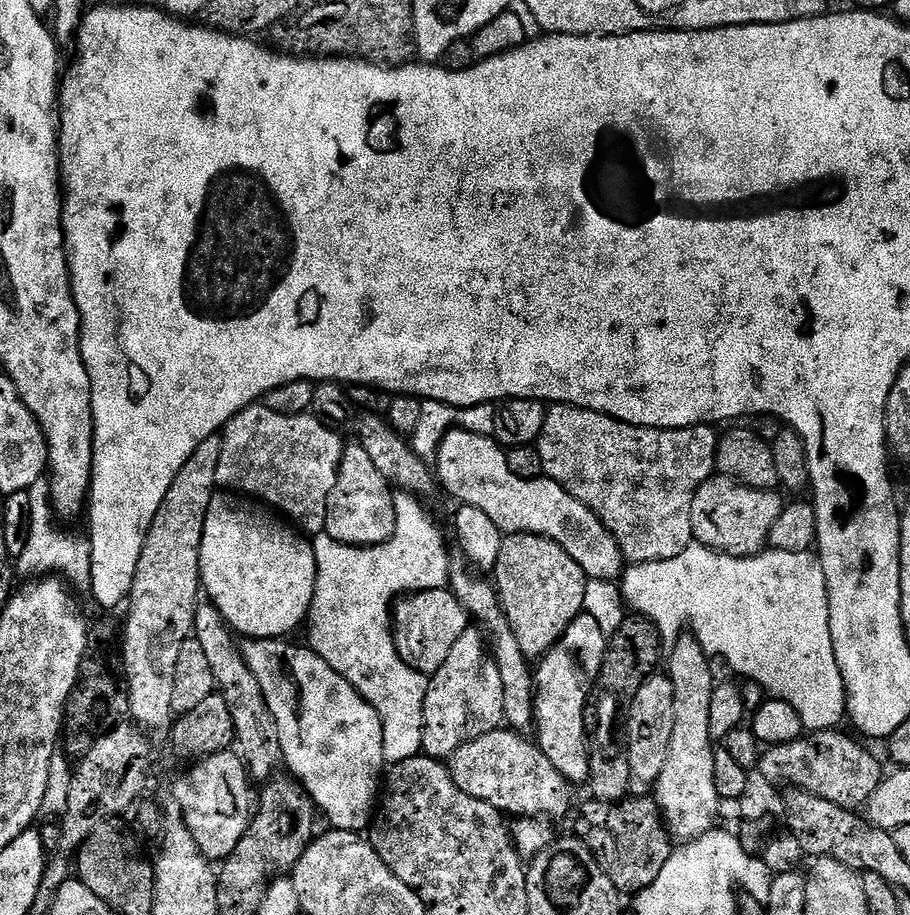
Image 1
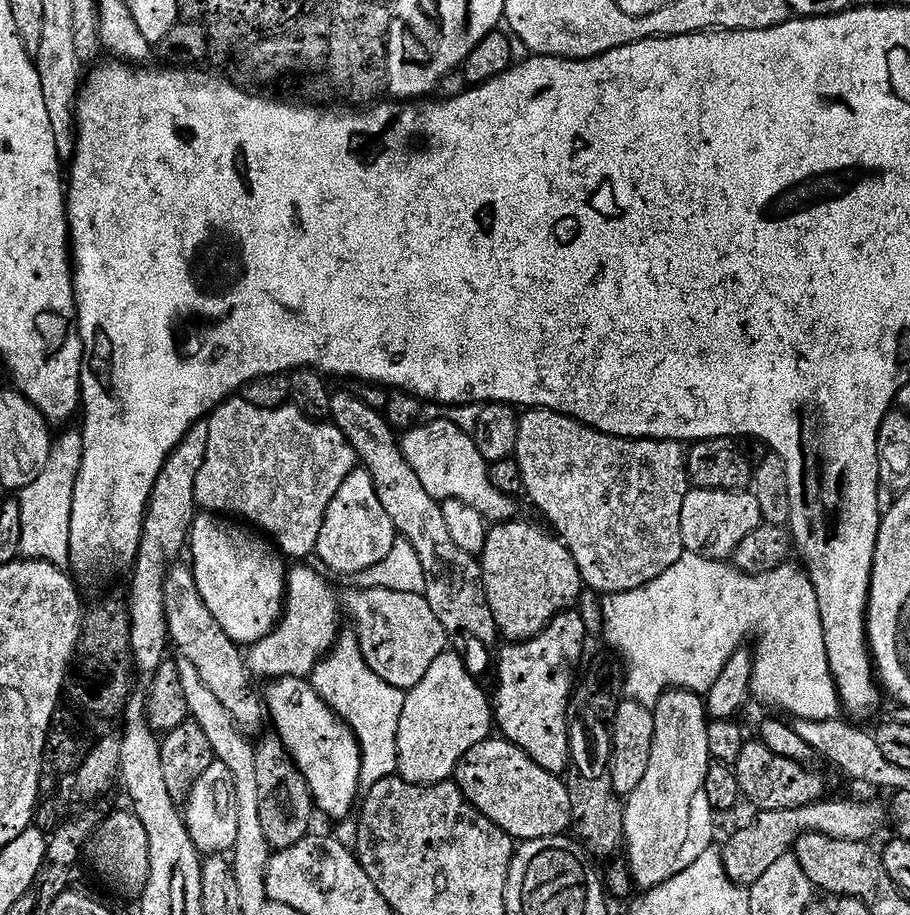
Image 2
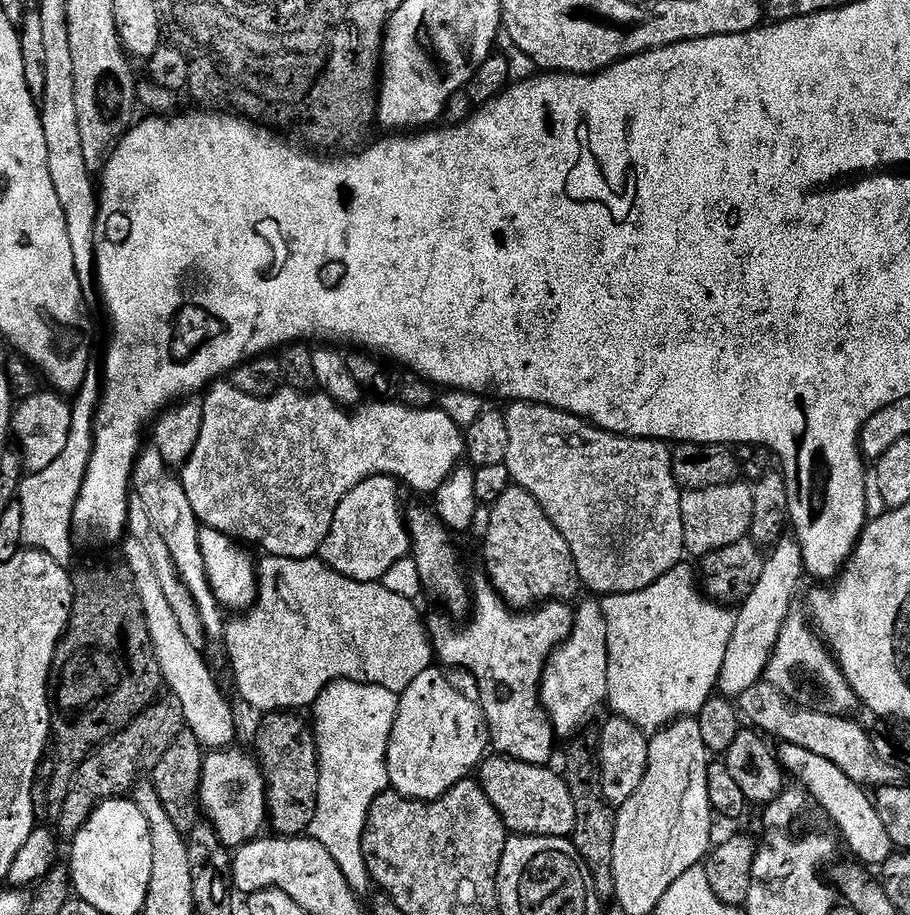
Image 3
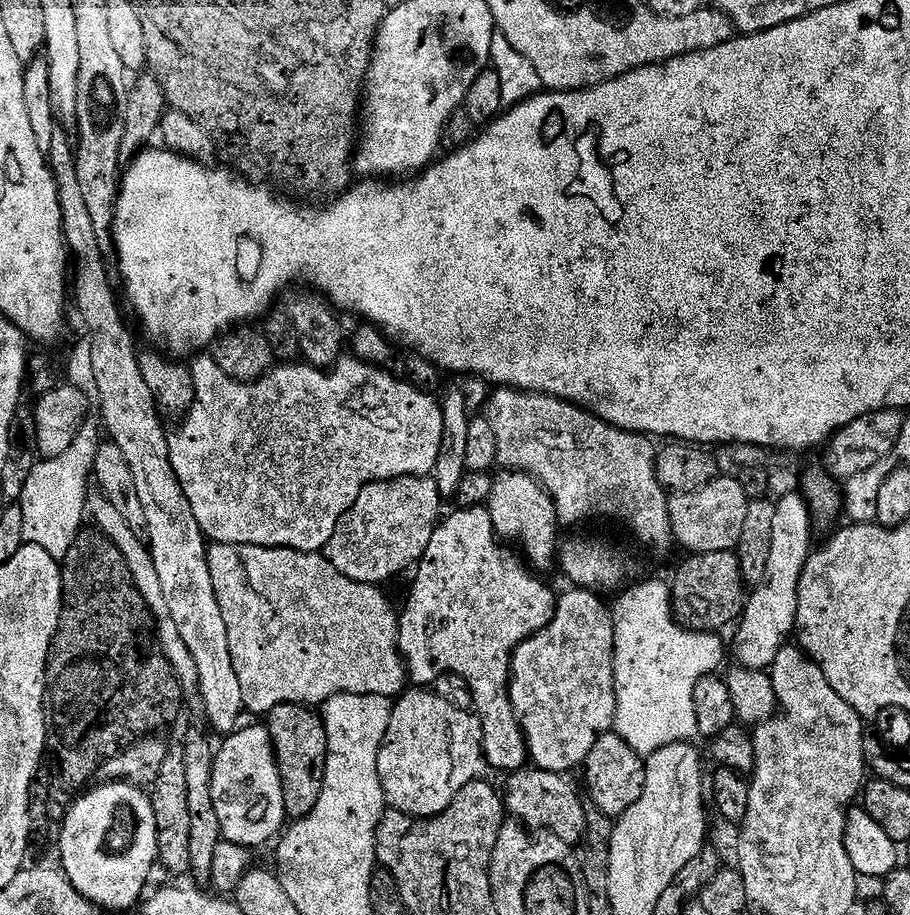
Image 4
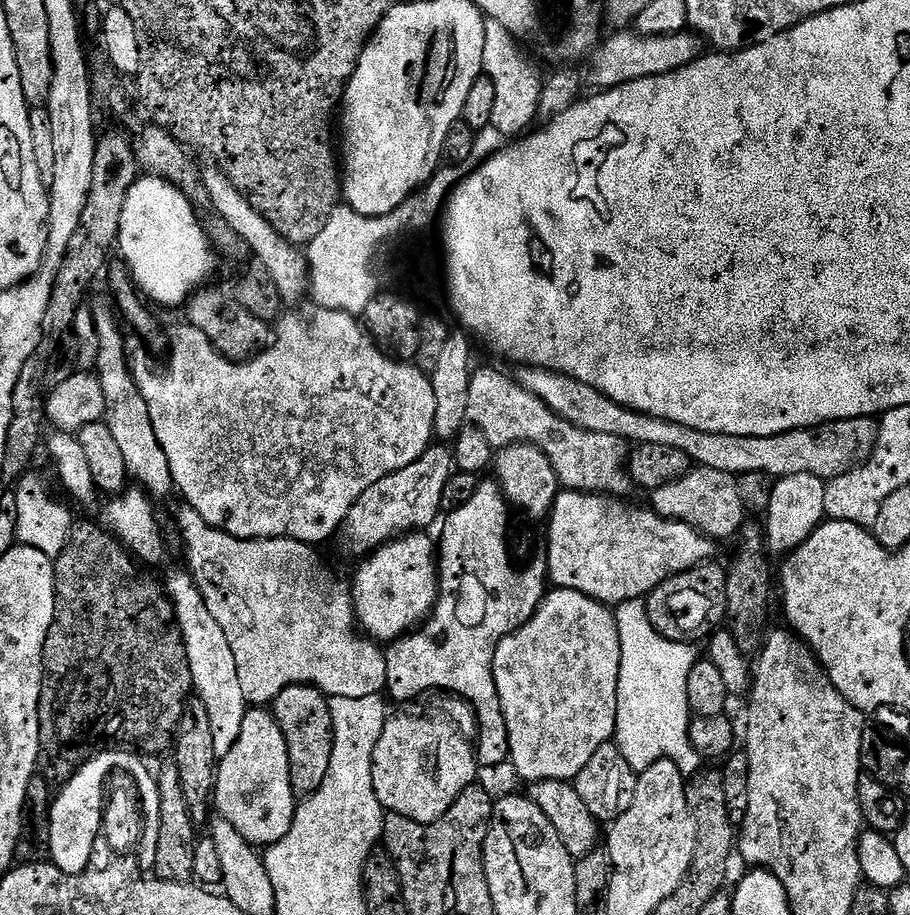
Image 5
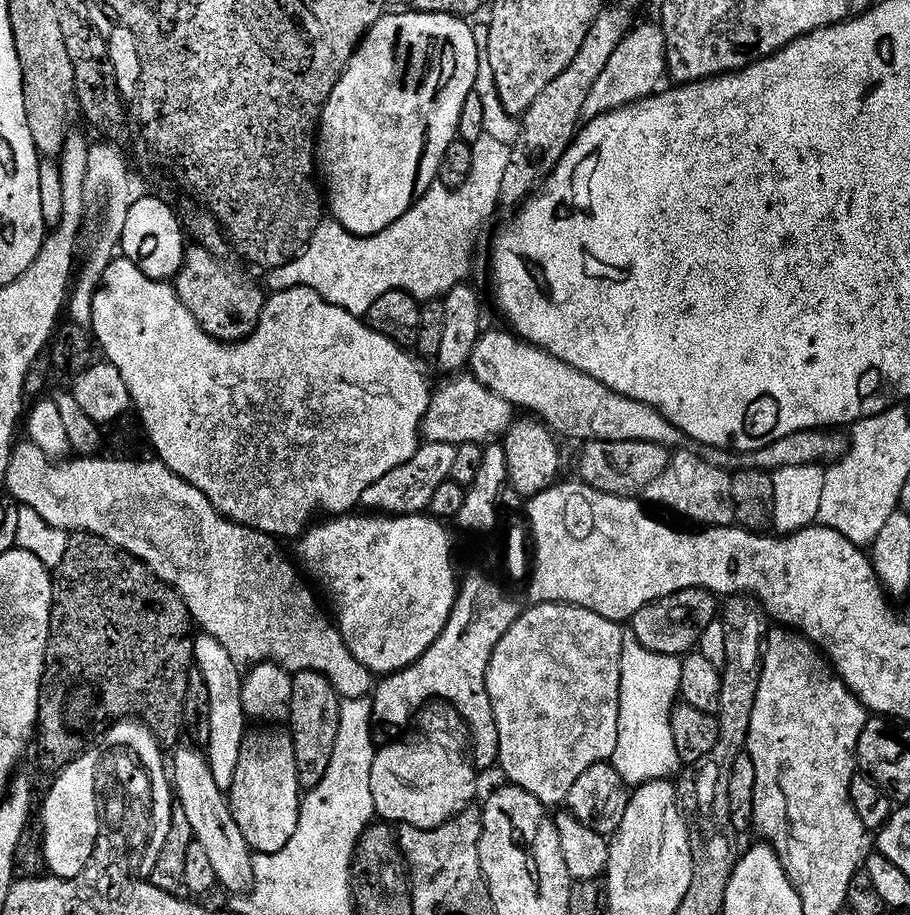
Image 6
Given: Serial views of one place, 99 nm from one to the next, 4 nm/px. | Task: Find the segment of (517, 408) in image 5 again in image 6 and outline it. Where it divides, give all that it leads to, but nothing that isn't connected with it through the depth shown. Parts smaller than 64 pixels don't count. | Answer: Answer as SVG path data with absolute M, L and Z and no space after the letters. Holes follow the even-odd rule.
M452 374L440 385L435 385L424 415L422 436L430 444L479 444L503 437L512 425L514 409L506 398L500 398L486 386L477 382L471 374Z

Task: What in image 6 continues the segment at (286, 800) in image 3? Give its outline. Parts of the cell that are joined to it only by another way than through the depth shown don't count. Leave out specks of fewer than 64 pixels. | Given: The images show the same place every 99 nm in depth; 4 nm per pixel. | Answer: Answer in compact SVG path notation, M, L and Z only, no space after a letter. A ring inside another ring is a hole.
M298 672L292 676L292 693L287 727L294 742L294 758L298 762L298 782L301 789L311 790L326 778L330 758L334 758L334 738L338 738L338 718L342 697L322 674Z

